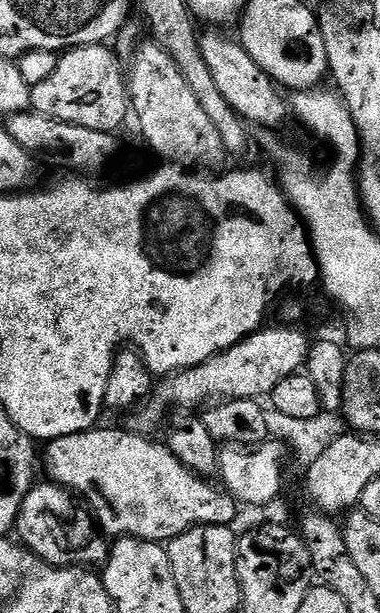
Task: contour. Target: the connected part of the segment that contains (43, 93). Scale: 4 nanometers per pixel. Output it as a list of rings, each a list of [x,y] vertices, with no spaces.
[[[100,43],[86,47],[70,47],[58,58],[55,73],[32,87],[32,110],[47,117],[55,117],[59,121],[67,121],[71,125],[120,132],[125,118],[130,118],[131,115],[129,88],[123,67],[117,64],[118,56],[107,48],[108,46]]]

